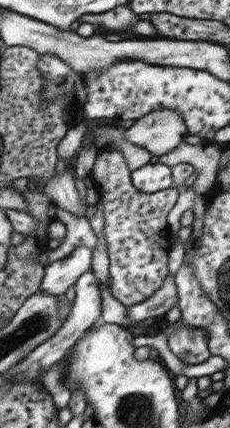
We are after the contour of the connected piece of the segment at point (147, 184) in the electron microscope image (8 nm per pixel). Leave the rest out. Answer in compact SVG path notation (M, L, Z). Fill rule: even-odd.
M150 162L131 171L134 186L140 192L153 193L160 190L171 189L171 167L158 162Z

